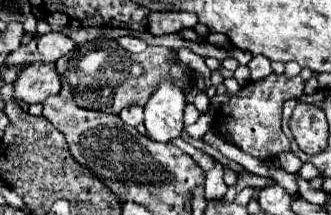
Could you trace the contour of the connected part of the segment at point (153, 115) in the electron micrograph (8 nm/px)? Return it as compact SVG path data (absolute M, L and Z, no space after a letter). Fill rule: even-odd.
M162 81L144 107L146 135L158 143L170 143L184 129L184 91L170 81Z

